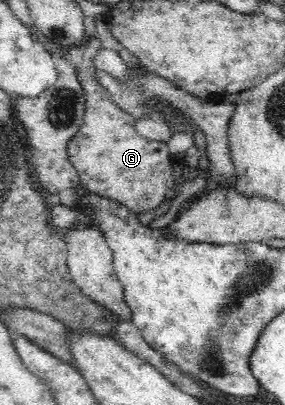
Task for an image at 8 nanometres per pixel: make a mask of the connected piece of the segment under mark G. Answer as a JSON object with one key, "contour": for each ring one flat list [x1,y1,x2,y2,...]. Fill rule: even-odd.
{"contour":[[96,36,84,43,81,47,74,44,67,48,67,58,69,63,75,68,78,80,82,85,85,94,85,111,82,126,74,134,74,138,68,142,68,156,72,167,79,174,79,183,92,194,102,198,110,199,120,203,122,207,132,211,132,213,143,214,146,211,152,212,159,208,169,194,169,191,176,187,174,179,173,161,175,155,170,154,170,150,165,142,148,140,140,137,135,129,136,119,126,112,120,105,116,105,110,97,106,88,100,85,96,77,97,68,94,66,94,56,101,48,101,40]]}

